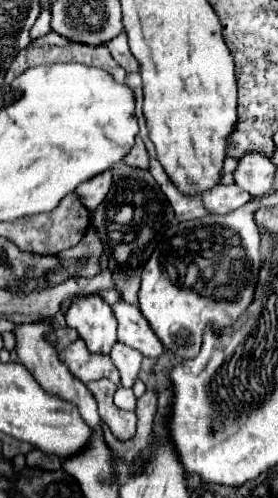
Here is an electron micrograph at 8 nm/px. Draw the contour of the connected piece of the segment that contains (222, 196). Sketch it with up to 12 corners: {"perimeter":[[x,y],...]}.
{"perimeter":[[218,185],[202,193],[204,207],[220,215],[252,197],[236,185]]}

